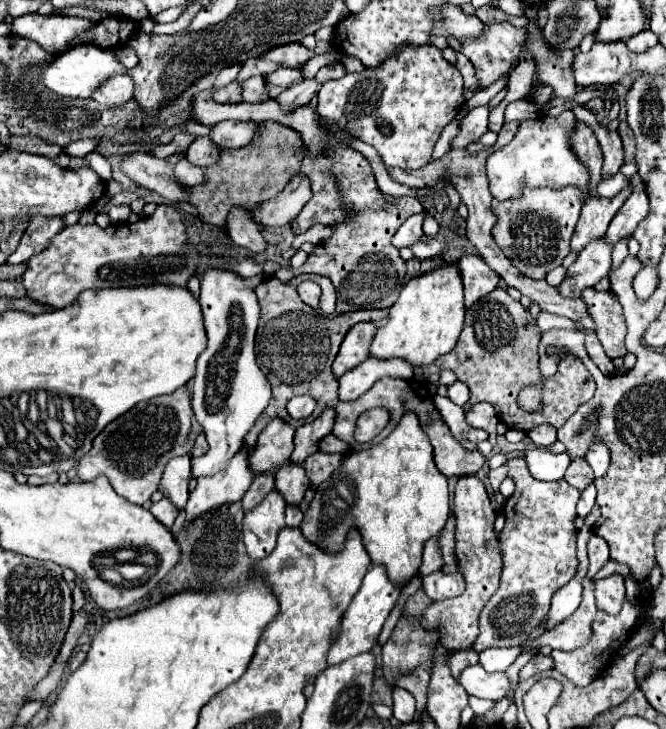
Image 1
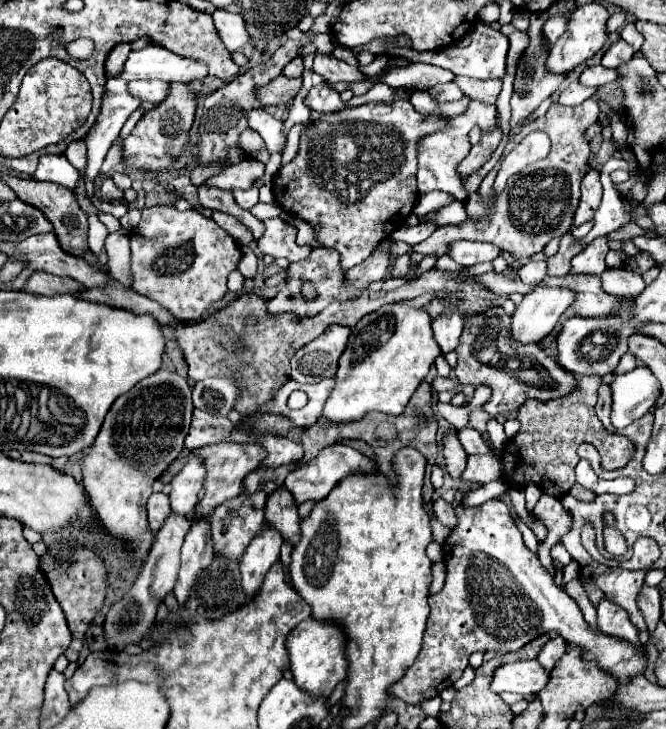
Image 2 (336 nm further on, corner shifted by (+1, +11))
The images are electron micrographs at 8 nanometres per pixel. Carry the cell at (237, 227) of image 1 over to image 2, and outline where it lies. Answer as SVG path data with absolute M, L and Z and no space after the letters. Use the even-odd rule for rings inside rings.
M281 217L265 219L263 225L265 225L265 231L263 231L261 239L257 241L257 247L259 247L265 255L273 255L275 259L277 259L277 257L285 257L285 259L289 259L291 263L293 263L293 261L303 261L305 257L309 257L311 247L309 247L309 245L299 247L299 245L295 243L297 229L289 227Z

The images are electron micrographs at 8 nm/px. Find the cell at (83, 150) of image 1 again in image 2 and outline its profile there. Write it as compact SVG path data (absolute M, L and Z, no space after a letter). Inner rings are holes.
M83 139L71 141L69 147L67 147L67 151L65 151L67 159L71 161L71 165L75 165L81 171L81 175L85 171L85 153L87 153L87 149L85 149L85 141Z

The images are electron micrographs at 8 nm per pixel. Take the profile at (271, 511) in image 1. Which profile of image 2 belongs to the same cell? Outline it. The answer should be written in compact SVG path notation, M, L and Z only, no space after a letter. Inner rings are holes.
M265 523L263 529L253 537L249 547L245 549L239 569L241 569L241 581L247 597L251 597L261 587L269 567L275 561L279 561L281 543L283 543L281 533L269 523Z

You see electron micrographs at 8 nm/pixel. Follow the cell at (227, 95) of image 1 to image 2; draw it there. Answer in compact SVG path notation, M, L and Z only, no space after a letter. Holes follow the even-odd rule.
M285 75L275 77L273 81L269 81L263 87L257 87L257 101L263 103L265 107L273 105L273 107L285 107L289 103L289 99L293 99L297 95L297 91L301 89L301 79L285 79Z

